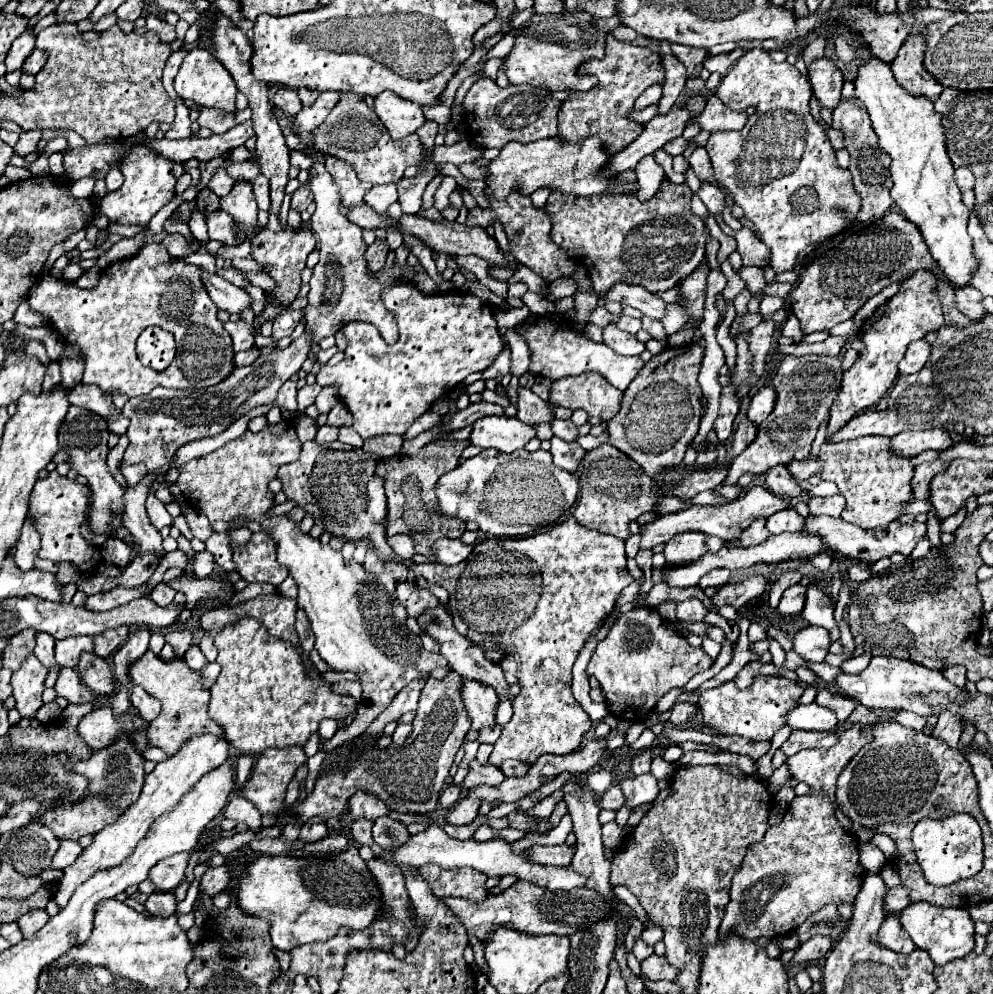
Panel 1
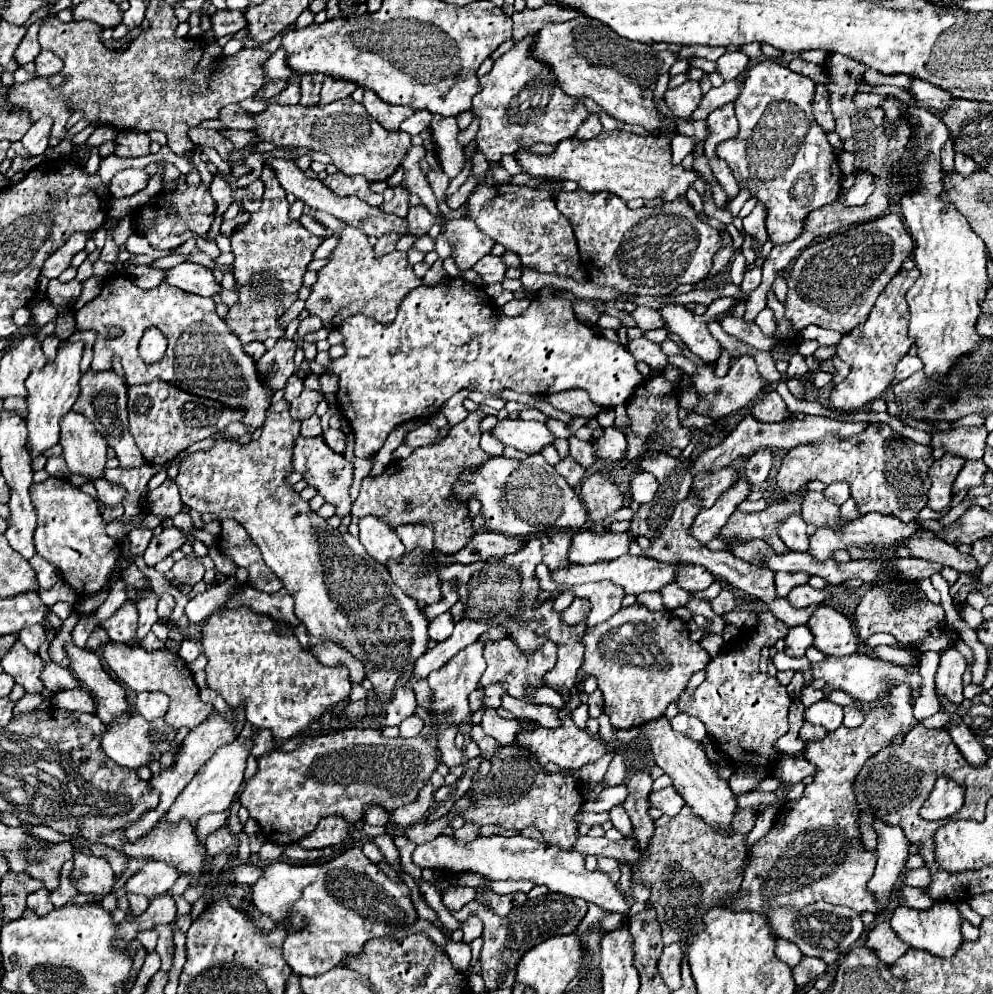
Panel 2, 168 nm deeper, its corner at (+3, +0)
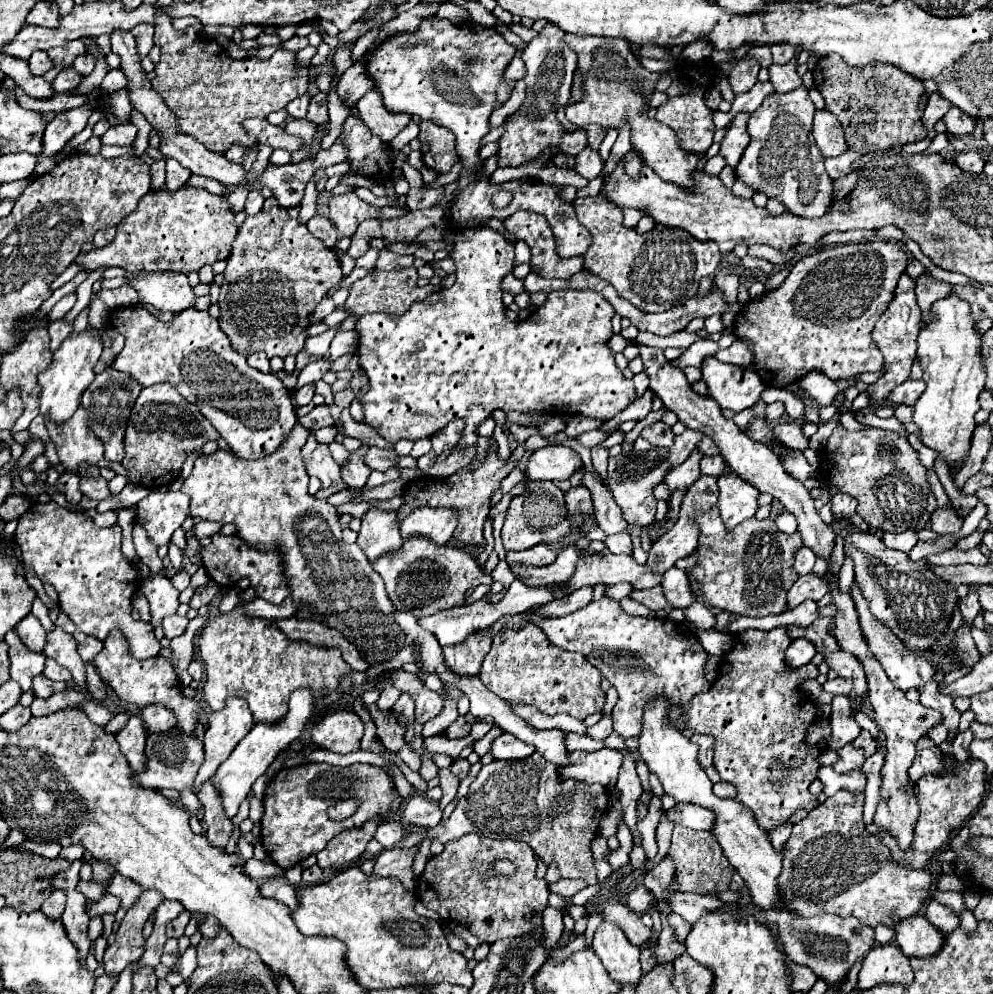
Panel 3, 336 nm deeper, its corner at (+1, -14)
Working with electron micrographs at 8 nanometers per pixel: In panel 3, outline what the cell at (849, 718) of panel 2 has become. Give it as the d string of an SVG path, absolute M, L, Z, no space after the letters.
M861 730L861 734L853 740L853 744L855 744L857 748L863 748L867 756L871 756L871 754L877 752L877 742L875 742L875 738L873 738L867 730Z

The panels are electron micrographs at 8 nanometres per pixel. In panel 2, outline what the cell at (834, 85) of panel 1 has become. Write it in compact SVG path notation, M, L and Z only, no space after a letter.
M817 84L815 88L815 100L813 100L813 116L819 122L819 126L825 132L833 132L835 130L835 118L831 114L829 108L829 92L823 84Z

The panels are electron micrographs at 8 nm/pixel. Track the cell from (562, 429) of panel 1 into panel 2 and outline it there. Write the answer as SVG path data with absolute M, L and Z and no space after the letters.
M575 436L573 438L569 438L569 446L571 446L571 456L585 468L585 470L589 470L599 458L597 458L597 454L595 454L595 450L593 450L593 446L589 444L589 442L581 442L581 440L577 440Z

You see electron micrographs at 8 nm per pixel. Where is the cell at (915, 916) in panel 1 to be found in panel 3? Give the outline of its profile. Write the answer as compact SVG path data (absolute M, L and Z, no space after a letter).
M909 916L895 924L895 944L909 958L927 958L937 954L943 948L945 936L941 930L935 930L925 916Z

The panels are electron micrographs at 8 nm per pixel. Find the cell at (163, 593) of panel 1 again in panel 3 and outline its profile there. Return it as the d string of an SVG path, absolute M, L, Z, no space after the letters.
M177 614L163 618L163 632L165 632L165 638L171 640L171 638L183 634L187 622L189 622L189 620L187 620L185 616L177 616Z

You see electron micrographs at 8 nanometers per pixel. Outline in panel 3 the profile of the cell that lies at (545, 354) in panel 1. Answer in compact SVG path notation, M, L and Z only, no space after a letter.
M481 226L481 228L463 228L459 230L461 234L455 236L455 244L453 244L453 250L451 250L451 258L457 266L457 280L451 288L439 290L439 292L433 292L431 296L427 296L425 300L417 302L415 306L411 306L411 310L407 314L403 314L401 318L391 318L391 316L385 316L385 314L365 314L357 320L355 324L355 332L359 334L359 346L357 346L357 352L359 352L359 364L363 368L363 372L367 374L369 378L369 392L361 398L361 406L363 406L363 422L369 424L371 428L375 428L379 432L379 436L383 436L387 442L395 444L399 442L401 438L407 438L407 440L419 440L419 438L429 438L433 436L439 428L443 428L449 420L455 420L455 418L463 418L467 422L465 430L463 430L463 436L461 436L461 444L463 446L469 446L469 444L475 444L477 442L477 426L495 410L495 408L501 408L505 412L509 410L517 410L517 412L567 412L567 414L583 414L587 418L595 418L595 420L611 420L615 418L619 412L623 412L631 402L635 402L637 398L637 392L635 392L635 386L633 386L633 380L627 380L621 370L617 368L615 360L613 360L613 352L609 350L607 346L607 340L611 338L613 330L611 330L611 318L615 314L613 306L597 292L591 292L591 290L559 290L559 292L551 292L545 300L545 304L533 312L527 320L507 320L505 314L503 314L503 302L501 302L501 288L499 288L499 278L503 274L509 274L513 270L513 260L515 260L515 254L513 254L513 244L509 240L505 240L499 232L495 232L493 228L487 228L487 226Z

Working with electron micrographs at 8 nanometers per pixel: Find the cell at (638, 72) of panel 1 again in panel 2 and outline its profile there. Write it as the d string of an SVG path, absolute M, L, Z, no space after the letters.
M591 114L591 116L585 120L585 124L581 124L581 128L579 128L579 132L577 132L577 138L579 138L579 140L589 140L589 138L599 136L601 130L603 130L603 126L601 126L597 114Z

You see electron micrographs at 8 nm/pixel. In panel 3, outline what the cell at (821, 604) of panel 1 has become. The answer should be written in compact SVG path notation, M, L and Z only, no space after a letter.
M839 648L835 652L829 652L829 650L821 650L823 658L825 658L825 664L837 674L837 676L845 676L845 678L851 678L853 680L853 692L851 692L851 698L857 698L857 702L867 694L867 678L865 678L865 670L863 670L863 664L861 660Z

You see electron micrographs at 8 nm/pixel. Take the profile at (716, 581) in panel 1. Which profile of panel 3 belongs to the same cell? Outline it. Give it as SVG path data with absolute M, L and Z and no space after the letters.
M671 568L663 574L663 592L665 592L665 598L675 606L675 608L687 608L691 606L697 598L691 590L691 582L687 578L687 572L685 570L679 570L679 568Z

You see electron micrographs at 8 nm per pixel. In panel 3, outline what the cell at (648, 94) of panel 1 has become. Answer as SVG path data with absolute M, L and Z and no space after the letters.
M547 24L537 38L533 38L521 54L521 60L527 66L525 84L527 84L527 98L519 106L517 112L505 118L503 122L503 136L497 140L497 162L499 166L521 166L531 162L547 148L559 148L563 154L577 156L587 146L587 132L583 128L565 130L563 124L557 120L557 110L567 106L571 100L571 88L575 78L575 54L563 46L563 30L557 26Z

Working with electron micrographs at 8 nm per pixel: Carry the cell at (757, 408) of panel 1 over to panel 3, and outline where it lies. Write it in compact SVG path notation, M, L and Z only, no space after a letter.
M777 422L773 426L773 436L779 438L779 442L787 444L793 450L805 450L807 448L807 438L801 432L801 426L797 422Z

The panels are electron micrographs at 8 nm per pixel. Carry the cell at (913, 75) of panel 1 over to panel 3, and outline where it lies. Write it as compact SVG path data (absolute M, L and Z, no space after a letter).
M955 106L949 108L949 112L941 118L947 126L947 132L949 134L955 134L955 136L963 136L963 134L969 134L973 132L973 124L975 120L971 120L971 116L963 114L961 110L957 110Z

